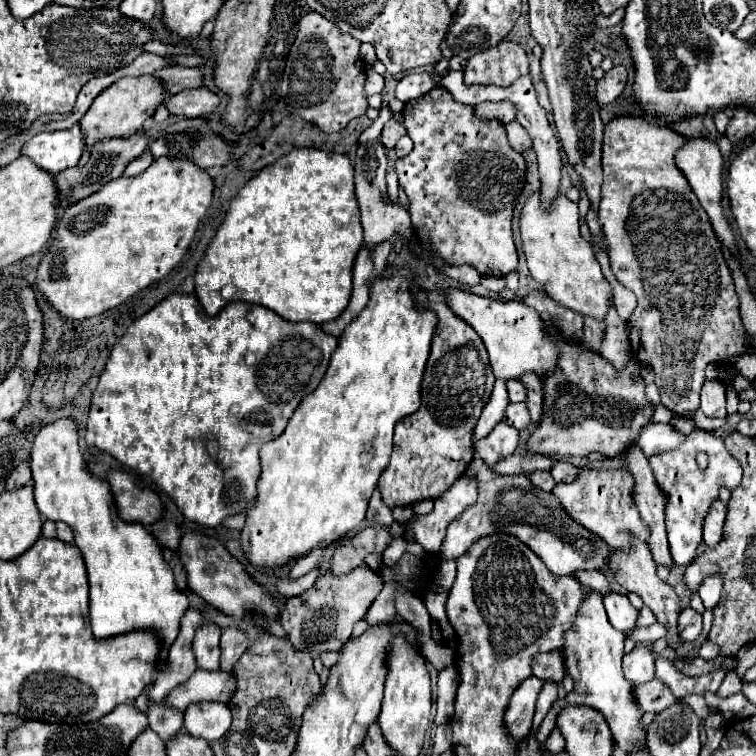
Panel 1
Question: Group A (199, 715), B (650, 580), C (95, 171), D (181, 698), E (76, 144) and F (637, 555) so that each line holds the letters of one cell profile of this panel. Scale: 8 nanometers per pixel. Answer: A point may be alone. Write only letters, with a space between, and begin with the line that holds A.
A
B F
C
D
E

